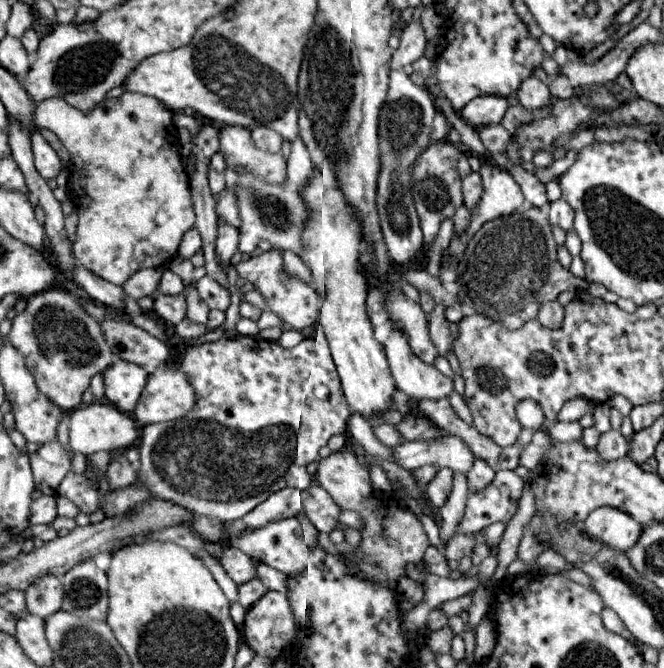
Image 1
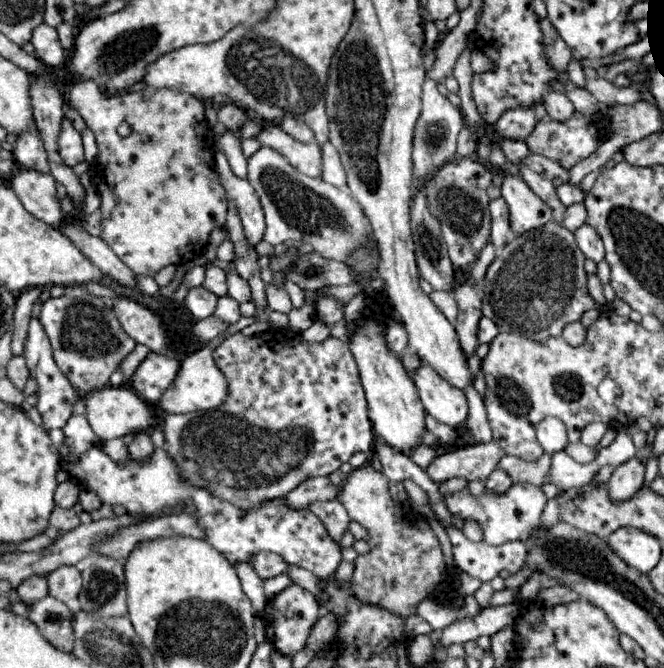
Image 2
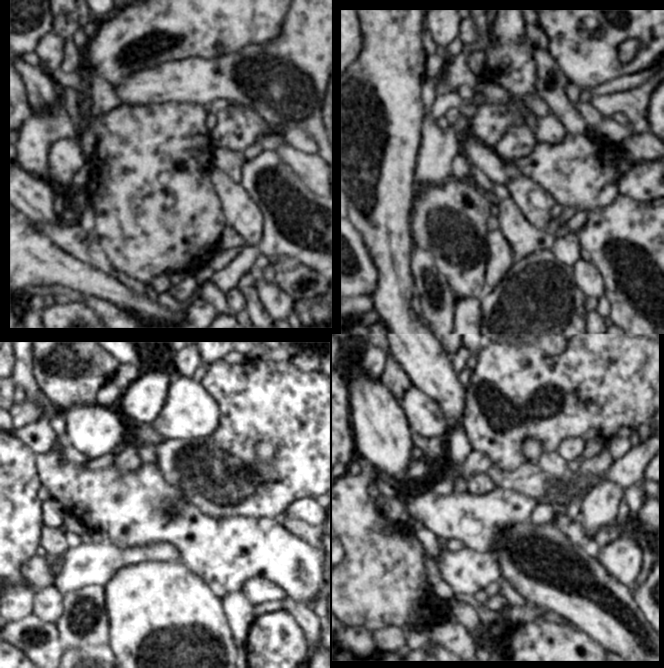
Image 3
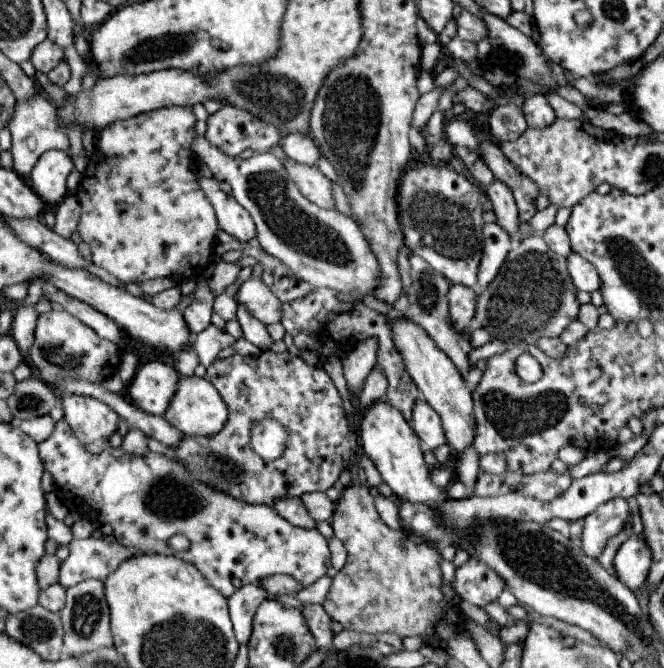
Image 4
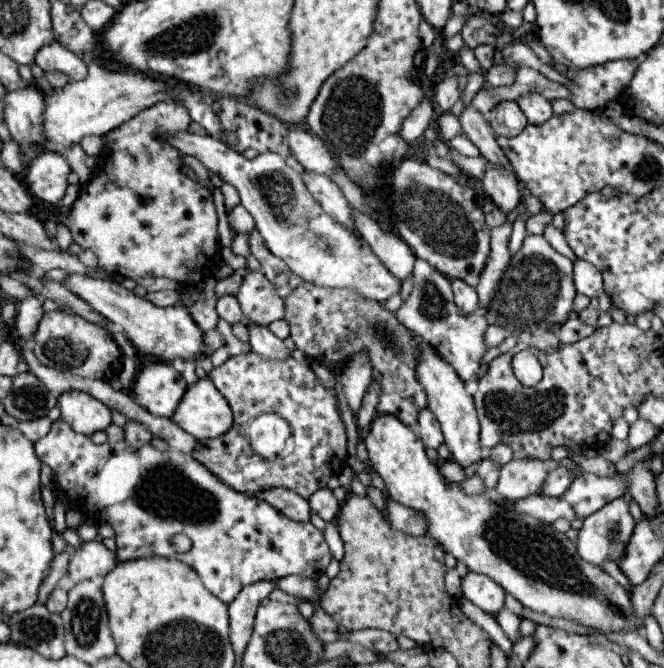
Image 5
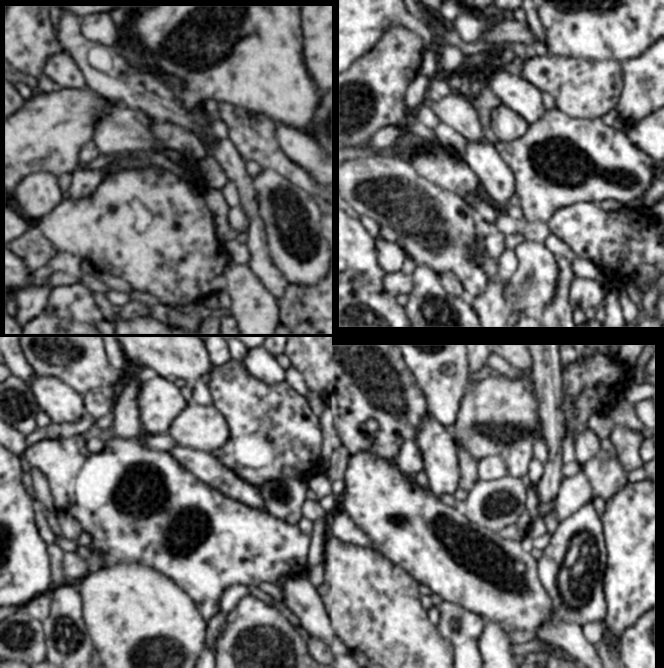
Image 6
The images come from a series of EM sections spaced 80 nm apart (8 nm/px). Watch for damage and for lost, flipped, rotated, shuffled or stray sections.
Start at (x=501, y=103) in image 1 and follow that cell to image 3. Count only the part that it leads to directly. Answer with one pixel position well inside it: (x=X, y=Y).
(x=518, y=143)

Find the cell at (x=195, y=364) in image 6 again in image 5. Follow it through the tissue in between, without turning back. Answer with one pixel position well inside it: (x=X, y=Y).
(x=168, y=333)

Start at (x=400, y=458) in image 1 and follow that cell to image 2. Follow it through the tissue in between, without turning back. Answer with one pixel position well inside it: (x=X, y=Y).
(x=473, y=463)

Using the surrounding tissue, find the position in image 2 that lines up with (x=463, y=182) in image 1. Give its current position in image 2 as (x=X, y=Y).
(x=491, y=202)

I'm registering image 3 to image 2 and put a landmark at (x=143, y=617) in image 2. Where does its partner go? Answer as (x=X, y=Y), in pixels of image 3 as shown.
(x=125, y=639)

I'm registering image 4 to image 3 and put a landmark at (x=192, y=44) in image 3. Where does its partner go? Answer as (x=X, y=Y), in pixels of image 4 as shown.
(x=183, y=51)

